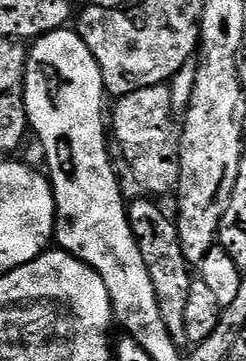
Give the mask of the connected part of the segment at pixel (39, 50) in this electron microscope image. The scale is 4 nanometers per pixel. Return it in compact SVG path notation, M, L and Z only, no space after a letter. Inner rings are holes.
M74 29L54 30L30 43L27 56L27 71L23 77L24 98L27 101L27 121L34 137L43 145L43 153L51 158L49 179L55 191L55 233L54 241L58 249L71 253L71 246L83 246L83 242L115 242L115 234L91 234L91 230L115 230L115 210L107 198L125 196L119 178L115 174L113 155L107 151L109 134L103 131L103 77L101 68L87 47L87 39L82 33L74 34Z

